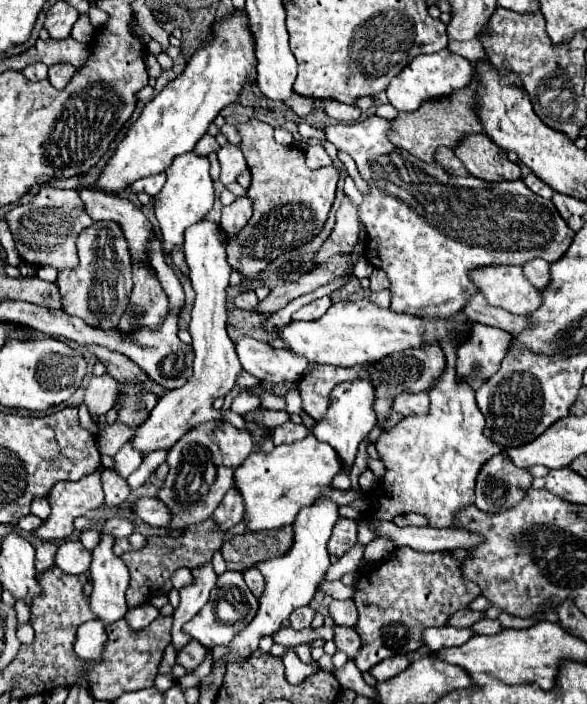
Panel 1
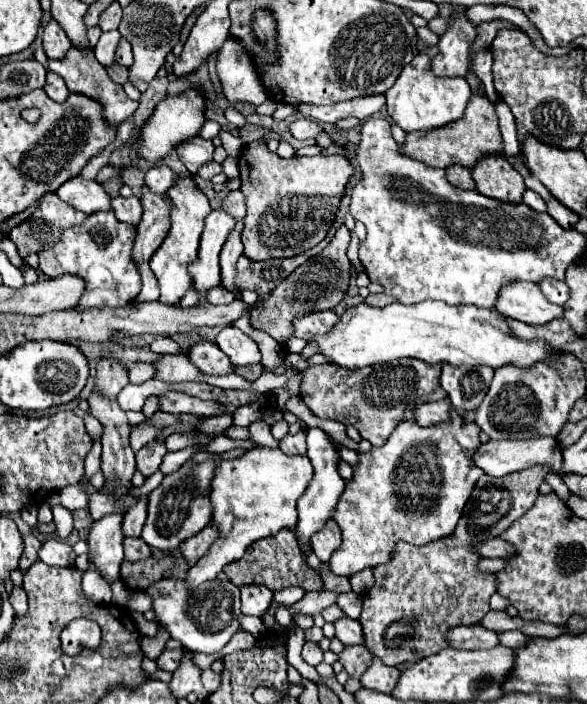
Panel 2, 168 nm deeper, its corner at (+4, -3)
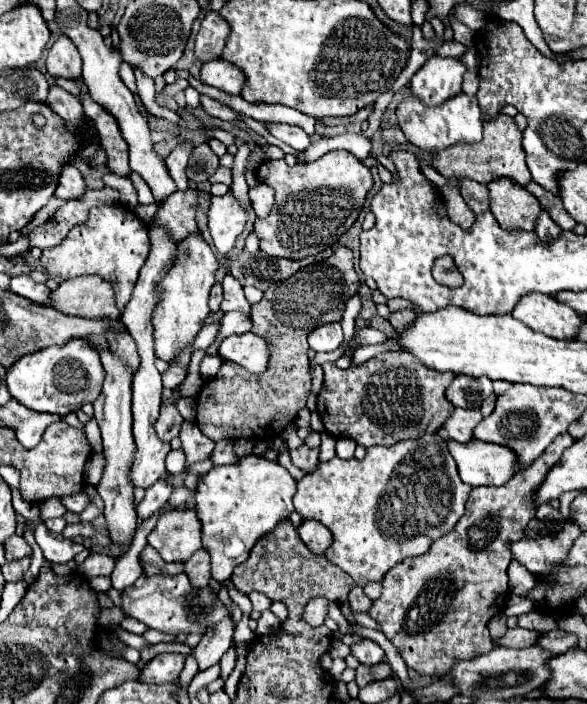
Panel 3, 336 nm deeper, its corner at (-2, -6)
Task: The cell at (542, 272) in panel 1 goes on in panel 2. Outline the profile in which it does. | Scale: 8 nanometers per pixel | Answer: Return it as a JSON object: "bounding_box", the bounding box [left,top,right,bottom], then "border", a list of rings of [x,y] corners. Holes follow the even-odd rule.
{"bounding_box":[536,277,568,305],"border":[[[544,277],[544,279],[540,279],[536,285],[538,285],[538,289],[544,293],[544,297],[546,297],[550,303],[564,305],[564,301],[568,299],[568,287],[566,287],[564,281]]]}

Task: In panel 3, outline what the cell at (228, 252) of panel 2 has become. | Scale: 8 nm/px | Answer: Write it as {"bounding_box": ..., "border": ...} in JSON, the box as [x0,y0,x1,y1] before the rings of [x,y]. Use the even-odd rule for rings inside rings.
{"bounding_box":[220,274,250,314],"border":[[[230,274],[222,280],[222,288],[224,288],[224,300],[222,300],[222,306],[220,310],[222,312],[242,312],[242,314],[248,314],[250,312],[250,304],[244,296],[244,290],[242,290],[242,284],[238,280],[234,280]]]}

